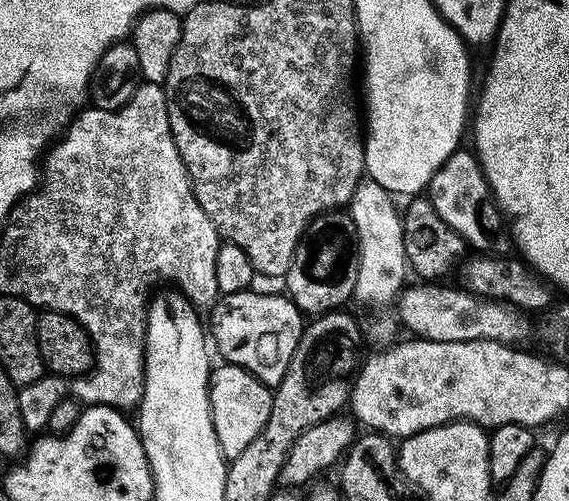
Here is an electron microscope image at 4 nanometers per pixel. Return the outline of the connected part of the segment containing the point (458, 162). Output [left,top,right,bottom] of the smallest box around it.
[427,150,511,254]

